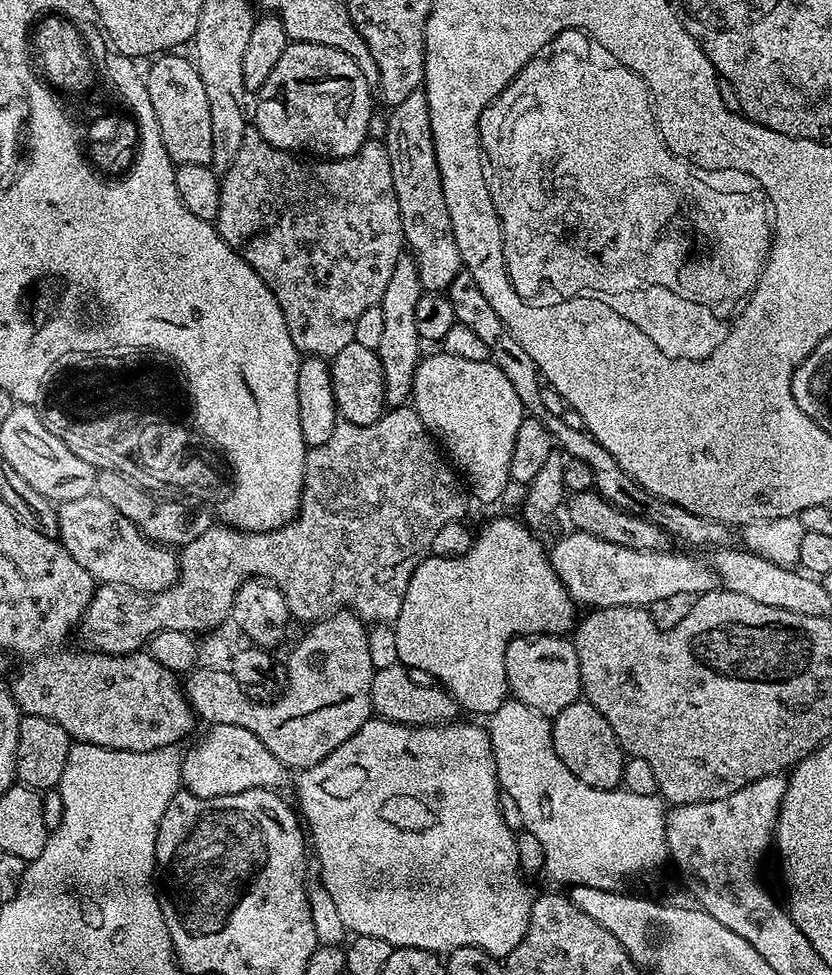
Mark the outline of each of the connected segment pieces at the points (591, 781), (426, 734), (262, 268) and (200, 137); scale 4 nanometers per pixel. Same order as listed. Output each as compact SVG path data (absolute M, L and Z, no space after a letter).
M581 698L574 701L554 717L552 737L558 758L562 758L562 762L566 762L568 769L582 778L586 786L614 788L620 784L626 753L620 747L614 730L610 730L610 722L606 722L600 711L587 700Z
M373 718L355 732L338 750L334 750L322 762L309 768L301 768L296 776L296 800L299 813L306 823L310 835L314 856L320 859L318 878L330 890L342 914L342 922L349 933L370 938L382 938L382 942L393 948L417 948L430 950L437 954L447 954L458 950L458 946L478 946L491 956L506 957L512 953L514 946L522 942L530 922L530 910L533 897L528 896L525 877L518 862L516 833L502 822L500 809L500 783L496 781L496 763L494 750L488 737L487 727L476 724L434 724L431 726L413 726L410 724L391 724L389 720Z
M249 130L249 132L242 138L242 147L238 149L238 154L234 154L234 162L230 162L227 172L220 176L220 197L218 198L218 214L214 221L216 229L220 231L220 236L230 247L235 250L248 265L255 270L258 278L262 278L262 282L266 282L266 286L270 286L270 290L274 294L274 298L278 298L278 306L282 306L282 318L286 318L286 330L290 330L290 342L294 342L294 346L304 356L323 356L331 358L338 354L338 350L342 350L345 346L350 346L354 343L354 326L358 323L358 318L366 310L370 310L370 306L380 303L382 294L386 294L386 286L390 282L390 274L394 270L394 266L398 262L398 258L405 251L406 245L404 243L404 231L402 230L402 218L398 210L398 194L394 194L394 174L390 170L390 154L387 148L379 139L370 138L357 150L354 154L350 154L341 160L333 160L328 158L301 158L295 152L287 152L281 148L270 146L270 142L266 142L266 138L262 138L259 132Z
M164 54L151 61L152 69L146 72L150 103L154 106L154 118L158 118L158 130L162 134L162 146L170 154L172 163L211 165L214 138L210 130L210 102L206 98L206 86L198 74L195 63L180 54Z

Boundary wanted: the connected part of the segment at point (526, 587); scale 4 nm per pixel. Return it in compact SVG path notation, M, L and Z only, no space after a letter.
M500 516L497 520L492 520L476 536L476 541L465 550L461 556L435 556L429 554L421 560L419 566L414 570L410 578L410 586L402 598L402 610L394 622L396 630L396 646L394 656L399 663L409 670L421 668L428 677L431 678L439 687L443 688L449 696L456 699L457 705L468 712L481 712L484 718L491 716L498 706L502 706L505 700L509 699L508 679L506 678L506 646L519 636L564 636L571 633L578 623L578 605L565 590L564 584L558 578L558 574L552 565L552 557L547 547L540 545L539 535L534 534L533 529L519 519L511 520L508 516Z

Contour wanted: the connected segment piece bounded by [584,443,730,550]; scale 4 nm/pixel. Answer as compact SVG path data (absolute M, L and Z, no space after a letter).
M598 443L596 448L592 446L590 450L584 448L584 456L586 456L586 462L593 469L595 491L599 492L600 496L606 498L616 508L634 514L643 520L649 520L651 524L668 533L669 537L676 539L677 536L678 539L685 540L686 543L693 544L696 548L704 548L709 544L709 549L715 550L729 543L729 525L715 524L712 520L690 514L690 510L682 510L682 506L678 506L674 502L666 502L662 498L650 494L648 490L640 486L638 482L634 482L626 474L622 466L619 466L615 461L614 456L601 443Z

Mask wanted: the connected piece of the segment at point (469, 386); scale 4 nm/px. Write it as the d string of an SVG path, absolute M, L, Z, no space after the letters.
M437 350L433 356L425 355L416 368L410 404L416 409L418 418L422 418L429 432L442 445L451 463L466 477L466 488L471 499L481 500L484 504L494 503L507 490L512 480L510 454L514 454L514 438L526 415L517 391L502 374L502 370L489 359L470 362L461 356Z

